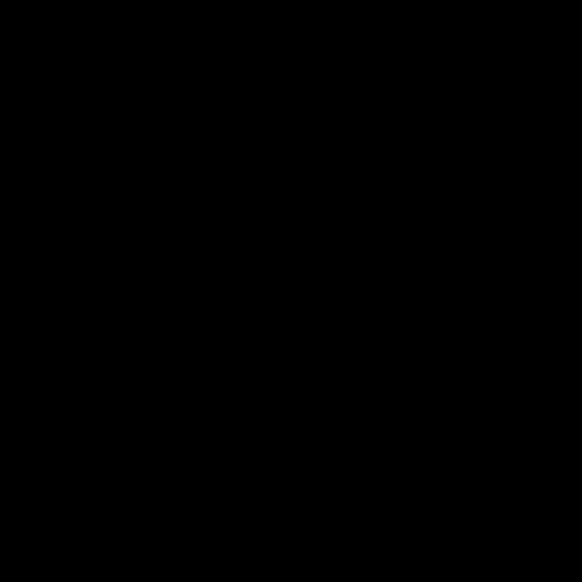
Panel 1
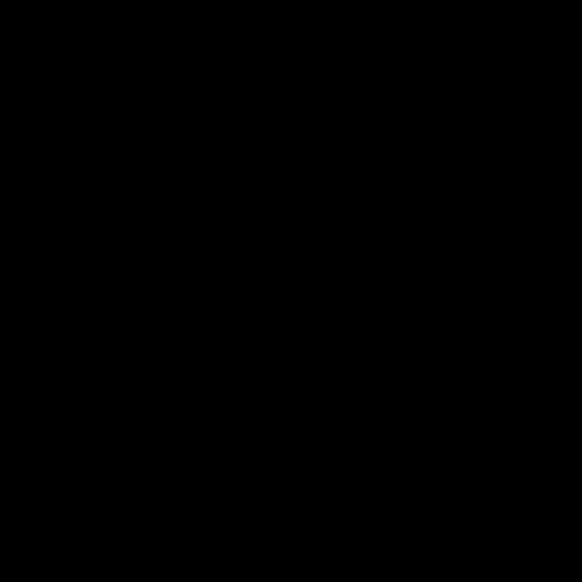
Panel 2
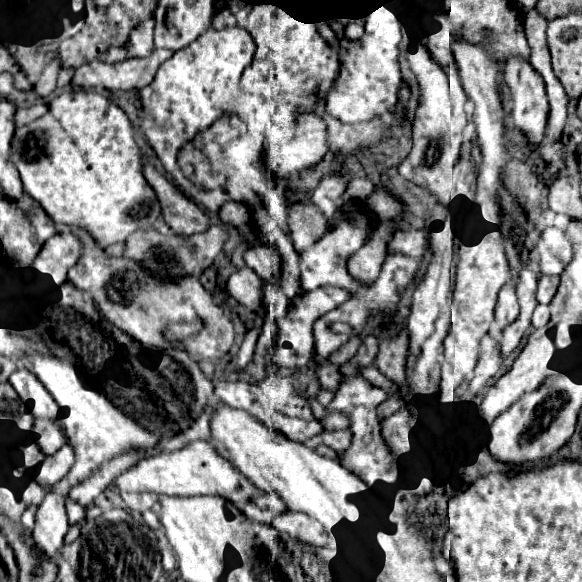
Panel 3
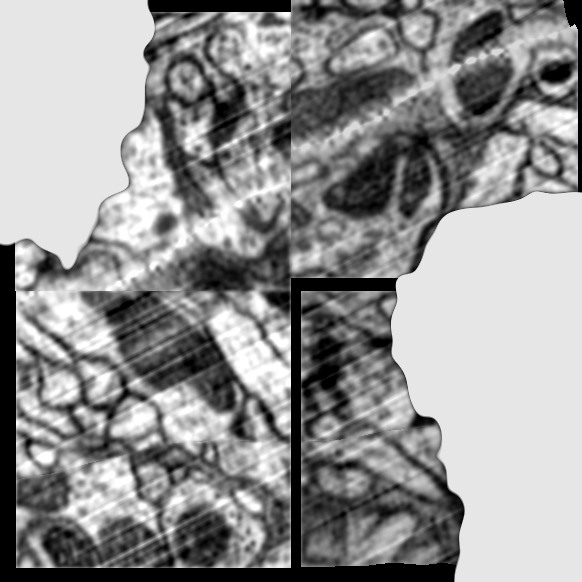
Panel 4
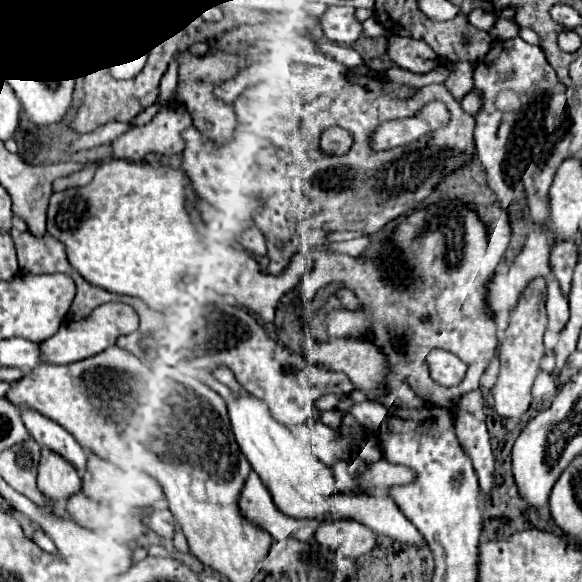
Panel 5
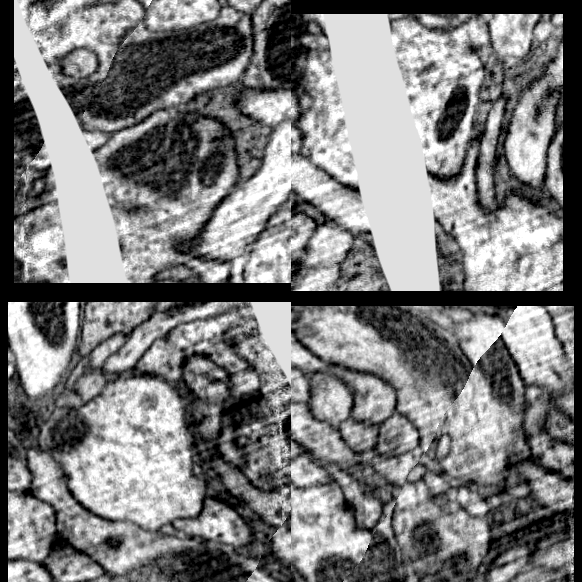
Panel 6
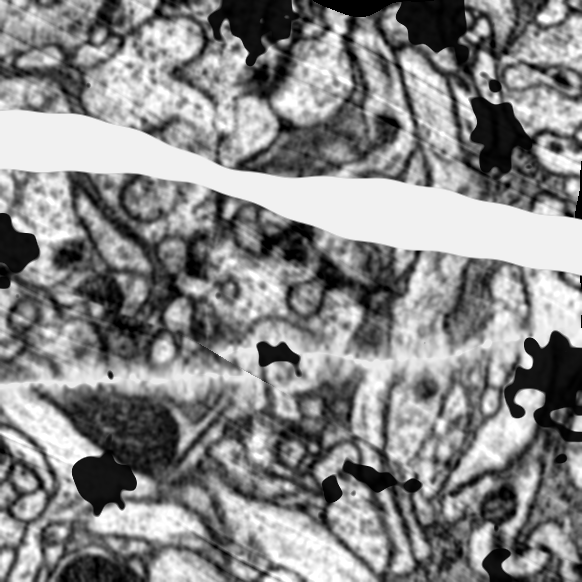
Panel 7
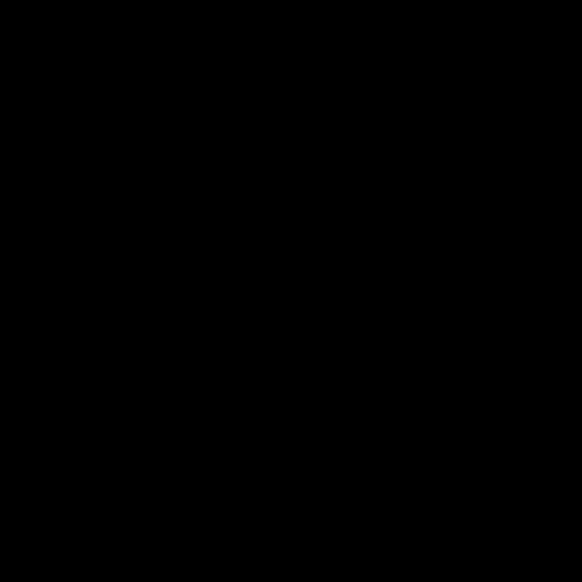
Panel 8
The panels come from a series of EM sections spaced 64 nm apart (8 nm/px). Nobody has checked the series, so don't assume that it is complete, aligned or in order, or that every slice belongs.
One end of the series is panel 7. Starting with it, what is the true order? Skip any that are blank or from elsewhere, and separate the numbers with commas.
7, 3, 5, 4, 6

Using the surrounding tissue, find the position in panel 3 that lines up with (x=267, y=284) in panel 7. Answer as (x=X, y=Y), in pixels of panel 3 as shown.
(x=329, y=252)

